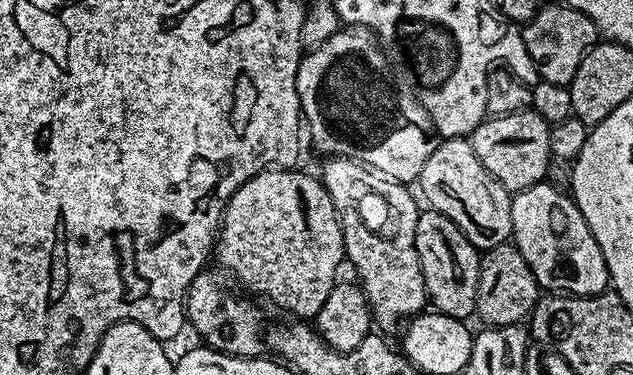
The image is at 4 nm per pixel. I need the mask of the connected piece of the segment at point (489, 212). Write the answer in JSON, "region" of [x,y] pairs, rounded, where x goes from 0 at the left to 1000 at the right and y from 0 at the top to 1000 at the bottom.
{"region":[[[728,365],[695,373],[671,445],[665,445],[659,504],[665,525],[668,512],[670,531],[676,536],[673,544],[708,579],[752,664],[768,669],[809,640],[809,517],[791,499],[766,445],[760,445],[760,424],[754,424],[754,403],[747,403],[742,373]]]}

